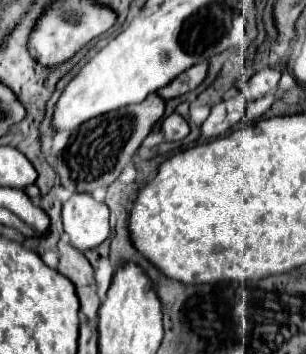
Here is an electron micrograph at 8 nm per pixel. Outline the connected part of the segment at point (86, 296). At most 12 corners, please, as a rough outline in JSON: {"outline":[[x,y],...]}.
{"outline":[[59,243],[57,271],[75,285],[81,313],[95,321],[99,297],[93,267]]}

